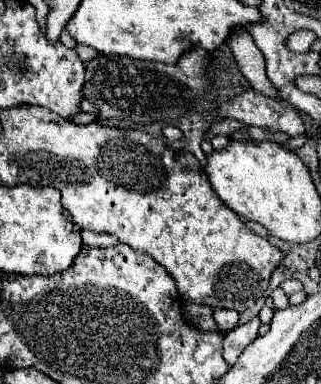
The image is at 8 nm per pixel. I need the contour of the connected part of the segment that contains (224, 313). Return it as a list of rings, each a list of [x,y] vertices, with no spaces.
[[[215,309],[215,321],[217,321],[221,331],[229,331],[229,329],[233,329],[237,325],[239,313],[231,311],[231,309]]]

